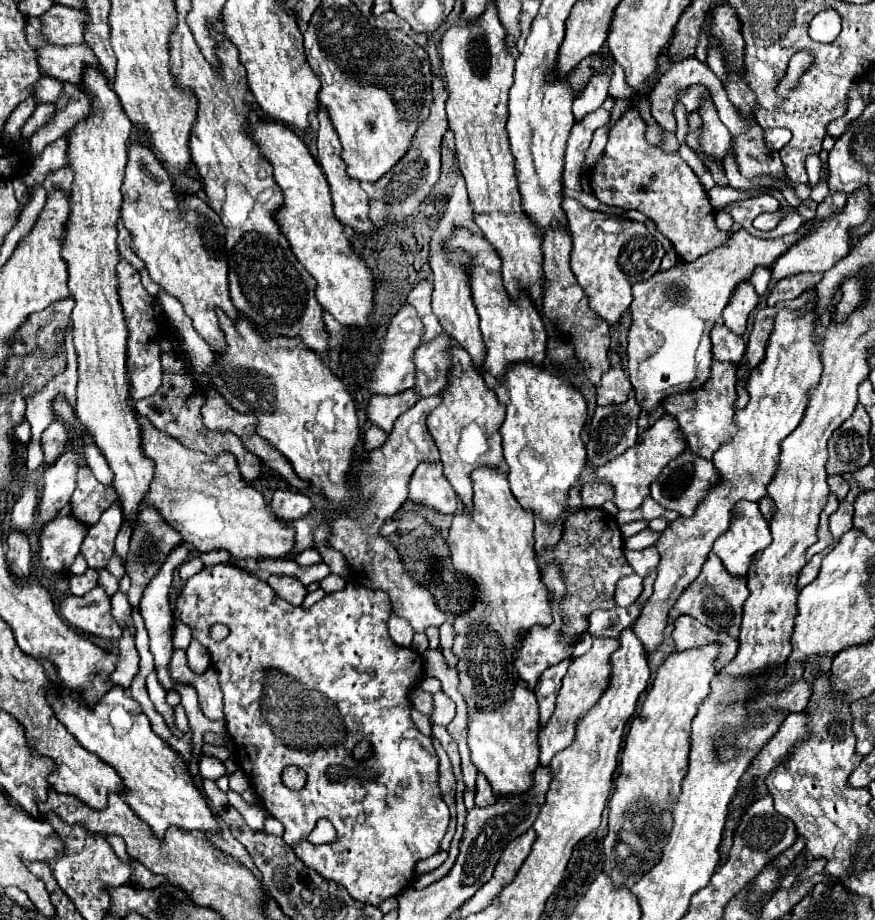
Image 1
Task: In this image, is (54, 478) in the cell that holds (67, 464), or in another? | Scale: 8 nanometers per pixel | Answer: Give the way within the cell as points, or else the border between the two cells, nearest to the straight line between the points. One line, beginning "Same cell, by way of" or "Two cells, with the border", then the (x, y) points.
Same cell, by way of (63, 473)

